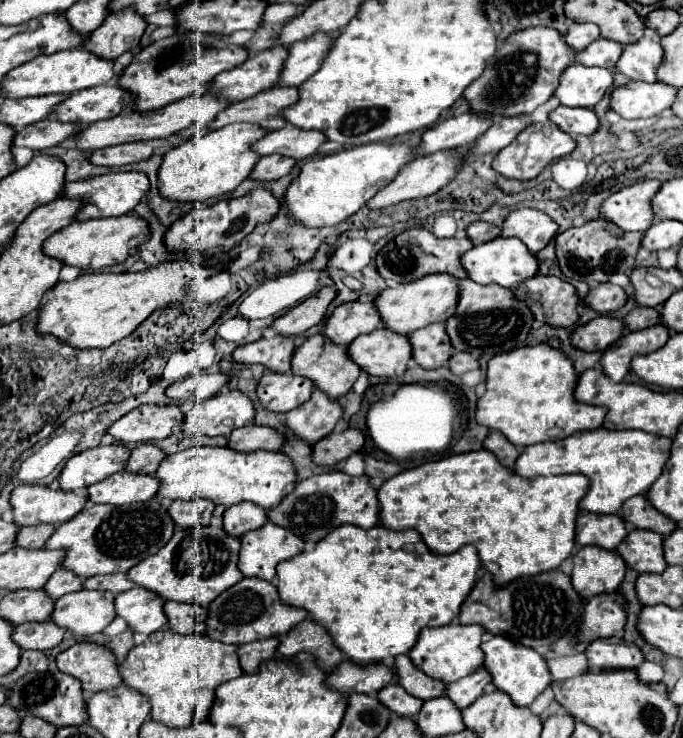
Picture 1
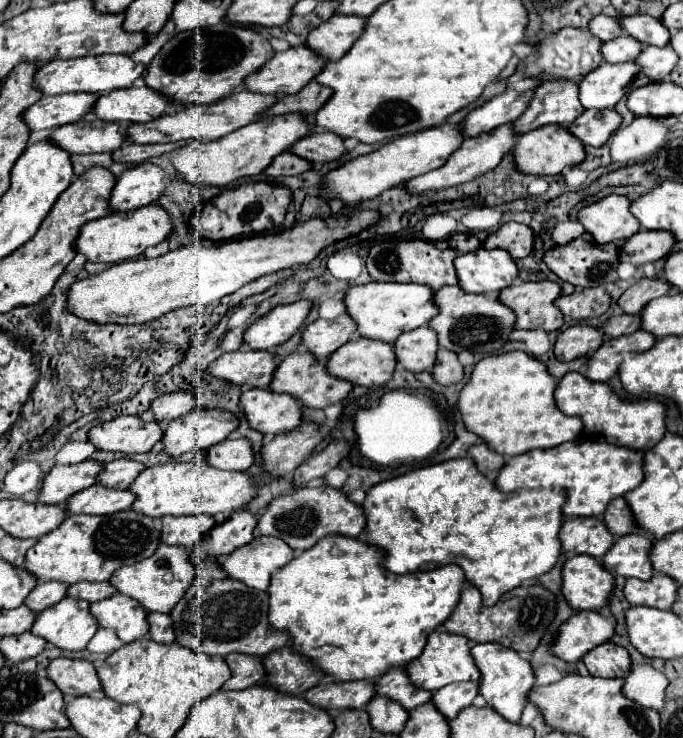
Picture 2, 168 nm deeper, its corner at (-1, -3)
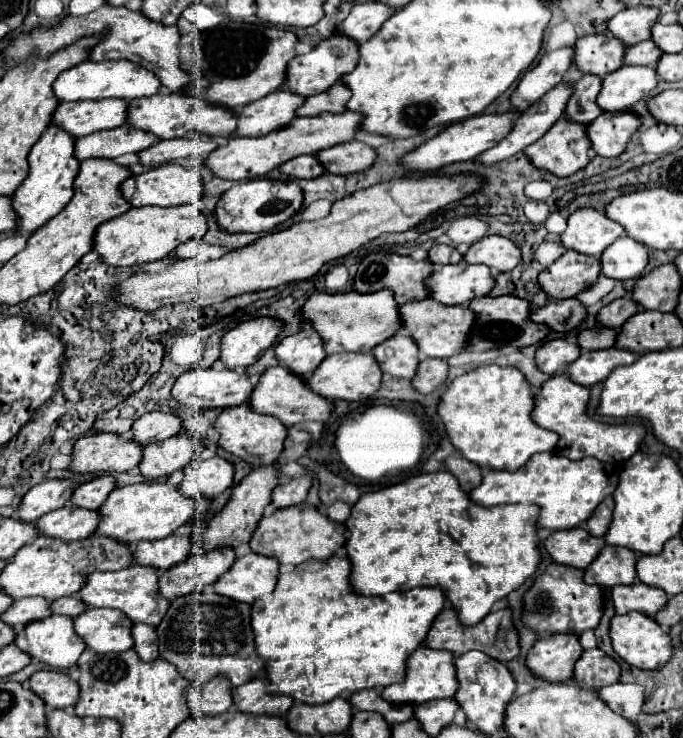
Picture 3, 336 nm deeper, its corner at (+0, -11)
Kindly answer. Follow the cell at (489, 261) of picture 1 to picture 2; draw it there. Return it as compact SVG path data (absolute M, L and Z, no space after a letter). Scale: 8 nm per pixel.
M477 249L455 259L461 289L469 293L499 293L519 277L515 259L505 249Z

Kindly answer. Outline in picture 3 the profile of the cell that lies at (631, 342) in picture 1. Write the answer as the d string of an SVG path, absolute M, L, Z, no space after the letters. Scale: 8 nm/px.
M604 349L604 351L582 351L580 357L568 365L568 377L570 381L592 387L594 383L604 381L616 367L634 363L638 359L636 353L626 349Z

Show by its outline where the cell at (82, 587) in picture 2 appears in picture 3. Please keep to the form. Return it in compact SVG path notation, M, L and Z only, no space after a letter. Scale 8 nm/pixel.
M74 595L52 601L52 613L54 613L54 615L68 615L68 617L74 619L76 615L80 615L80 613L84 613L84 611L86 611L84 603L80 603L80 599L76 599Z

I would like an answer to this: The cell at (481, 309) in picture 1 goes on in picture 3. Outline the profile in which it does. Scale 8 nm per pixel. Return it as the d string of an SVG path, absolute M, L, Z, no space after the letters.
M422 299L422 301L404 303L398 309L398 315L400 315L402 327L410 333L420 353L424 353L426 357L444 359L444 357L462 353L466 349L468 331L472 329L472 311L468 311L468 307L460 307L460 305L448 307L448 305L436 303L434 299Z

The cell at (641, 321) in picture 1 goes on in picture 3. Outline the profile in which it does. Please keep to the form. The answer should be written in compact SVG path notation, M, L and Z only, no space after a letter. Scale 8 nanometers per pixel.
M592 327L592 329L582 329L578 333L578 345L582 349L608 349L614 347L616 341L616 331L606 329L606 327Z

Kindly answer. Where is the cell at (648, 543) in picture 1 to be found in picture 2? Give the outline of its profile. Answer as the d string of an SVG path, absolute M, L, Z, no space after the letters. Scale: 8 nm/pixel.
M631 533L625 537L617 537L615 545L605 553L603 565L611 573L631 573L623 577L637 577L647 581L649 575L633 575L633 573L653 573L653 565L649 559L653 541L639 533Z

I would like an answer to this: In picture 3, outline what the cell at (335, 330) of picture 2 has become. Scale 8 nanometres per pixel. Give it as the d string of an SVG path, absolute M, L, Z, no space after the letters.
M300 331L284 337L274 347L274 357L280 365L286 365L294 375L308 379L324 359L324 343L316 331Z

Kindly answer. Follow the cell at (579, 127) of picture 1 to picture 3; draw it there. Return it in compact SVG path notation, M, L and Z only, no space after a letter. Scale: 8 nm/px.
M632 111L602 113L588 125L592 149L602 157L618 157L626 151L630 137L642 125L640 117Z

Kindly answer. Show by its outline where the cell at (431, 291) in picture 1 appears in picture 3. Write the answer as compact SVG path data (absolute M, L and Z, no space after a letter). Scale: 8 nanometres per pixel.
M376 291L376 293L314 293L300 307L298 315L308 321L322 337L326 355L342 353L342 351L362 351L368 353L372 347L380 345L384 339L390 339L400 331L400 319L396 315L396 301L392 299L392 291Z

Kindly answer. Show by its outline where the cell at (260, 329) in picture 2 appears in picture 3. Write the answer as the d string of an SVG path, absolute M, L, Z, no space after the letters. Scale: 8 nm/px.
M258 317L240 321L220 339L218 361L232 371L252 365L268 347L272 347L282 331L284 323L272 317Z

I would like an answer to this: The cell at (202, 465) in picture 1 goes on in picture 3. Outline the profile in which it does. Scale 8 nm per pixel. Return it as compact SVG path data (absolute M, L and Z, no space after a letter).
M162 481L162 483L138 483L138 485L126 485L114 489L108 499L98 507L100 523L96 529L96 537L110 537L118 543L132 545L144 539L164 539L180 525L204 517L210 501L196 501L196 499L184 499L176 491L174 485Z

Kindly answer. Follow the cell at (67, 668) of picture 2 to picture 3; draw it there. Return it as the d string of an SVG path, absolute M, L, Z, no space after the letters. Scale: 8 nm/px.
M38 671L30 679L30 689L46 703L50 709L68 709L74 707L80 689L76 687L76 681L72 681L66 673L60 671Z

